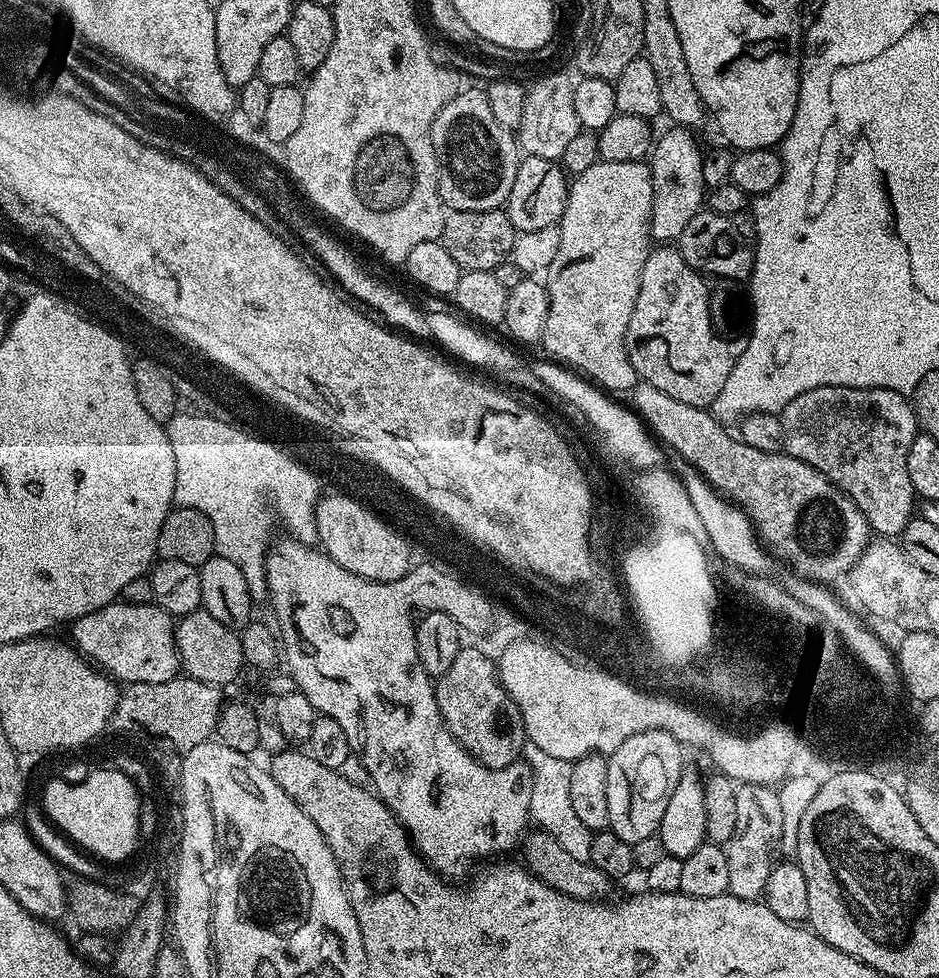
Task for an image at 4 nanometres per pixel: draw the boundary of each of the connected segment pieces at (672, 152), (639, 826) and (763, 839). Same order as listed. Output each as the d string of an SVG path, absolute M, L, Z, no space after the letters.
M679 126L669 127L669 132L659 133L650 153L650 167L654 182L654 202L650 230L653 241L679 241L682 230L690 223L690 218L698 214L706 204L706 187L703 182L702 166L705 153L689 129Z
M648 729L644 733L634 734L622 742L611 755L607 757L606 770L606 803L610 805L610 822L608 828L622 842L634 845L642 842L642 838L657 835L662 822L662 814L666 814L666 802L670 802L670 794L674 794L674 786L678 786L680 773L685 771L682 745L664 729Z
M747 783L737 787L736 801L738 819L734 825L734 834L724 848L726 866L730 869L728 892L743 900L754 900L763 897L766 878L770 878L772 865L778 860L782 839L782 802L775 787Z

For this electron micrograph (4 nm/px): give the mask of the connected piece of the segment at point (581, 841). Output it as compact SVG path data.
M532 743L525 745L524 760L530 765L532 772L529 819L541 831L550 833L555 841L562 846L562 850L569 852L570 858L575 858L578 862L590 862L590 846L594 834L579 821L578 814L575 813L574 806L571 805L571 761L553 758Z

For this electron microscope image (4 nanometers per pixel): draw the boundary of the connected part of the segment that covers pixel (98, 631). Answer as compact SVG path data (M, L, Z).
M155 602L107 604L105 608L73 620L70 631L71 643L85 660L125 685L170 682L181 671L174 617Z

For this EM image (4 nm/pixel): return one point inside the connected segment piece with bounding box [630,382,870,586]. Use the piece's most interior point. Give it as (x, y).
(817, 529)

